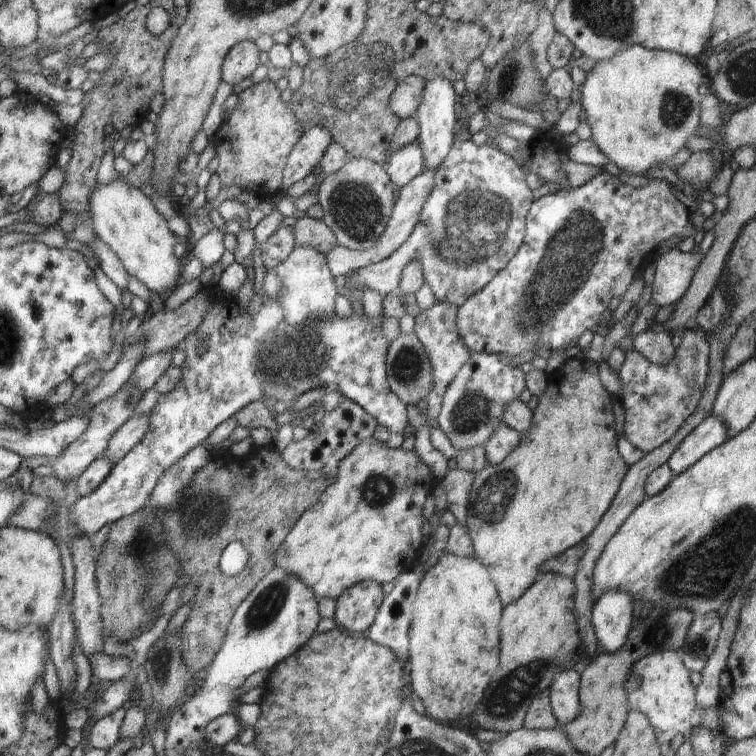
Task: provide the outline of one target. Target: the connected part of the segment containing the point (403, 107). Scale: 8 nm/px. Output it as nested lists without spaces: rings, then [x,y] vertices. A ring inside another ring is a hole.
[[[416,75],[399,79],[397,87],[389,98],[389,107],[396,116],[401,119],[416,116],[426,81]]]

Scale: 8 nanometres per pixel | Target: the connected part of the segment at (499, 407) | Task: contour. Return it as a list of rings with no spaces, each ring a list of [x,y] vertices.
[[[471,353],[466,364],[458,370],[456,378],[447,386],[437,418],[439,429],[457,451],[484,447],[490,436],[504,425],[504,406],[518,399],[527,389],[524,374],[517,366],[500,360],[499,355]]]

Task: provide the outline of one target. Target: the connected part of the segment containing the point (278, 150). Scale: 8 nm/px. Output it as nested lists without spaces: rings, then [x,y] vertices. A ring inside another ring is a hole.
[[[268,78],[258,84],[252,85],[237,95],[238,102],[228,120],[222,122],[221,126],[211,137],[211,143],[215,145],[215,154],[218,157],[218,168],[215,174],[220,178],[221,188],[226,186],[240,186],[250,190],[262,201],[263,205],[269,207],[270,198],[280,196],[280,182],[284,178],[284,168],[291,148],[303,135],[301,125],[294,116],[291,106],[282,100],[281,91],[276,83]]]

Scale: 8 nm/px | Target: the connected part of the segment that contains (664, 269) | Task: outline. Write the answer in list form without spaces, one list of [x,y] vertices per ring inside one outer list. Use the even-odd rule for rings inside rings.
[[[675,247],[656,256],[656,272],[651,286],[652,304],[657,308],[676,304],[688,290],[702,259],[703,255],[697,250],[686,253]]]

